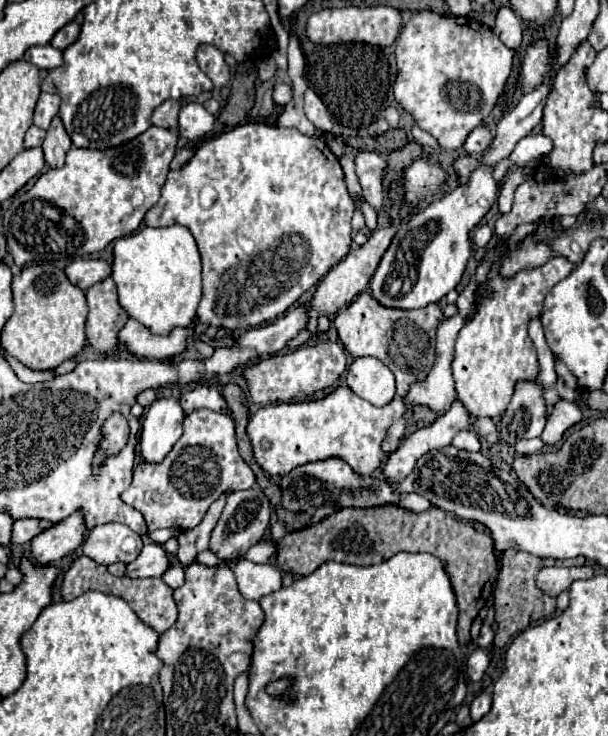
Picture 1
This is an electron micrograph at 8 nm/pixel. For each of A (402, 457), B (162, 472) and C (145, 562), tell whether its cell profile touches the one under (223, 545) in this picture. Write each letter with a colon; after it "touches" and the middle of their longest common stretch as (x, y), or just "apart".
A: apart
B: touches (241, 489)
C: apart

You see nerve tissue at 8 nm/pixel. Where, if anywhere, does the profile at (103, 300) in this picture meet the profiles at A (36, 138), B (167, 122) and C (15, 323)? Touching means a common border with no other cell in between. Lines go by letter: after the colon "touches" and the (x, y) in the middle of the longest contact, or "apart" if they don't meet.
A: apart
B: apart
C: touches (86, 317)

